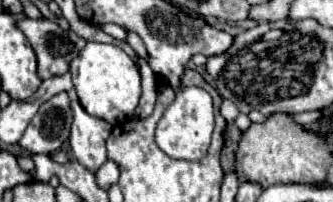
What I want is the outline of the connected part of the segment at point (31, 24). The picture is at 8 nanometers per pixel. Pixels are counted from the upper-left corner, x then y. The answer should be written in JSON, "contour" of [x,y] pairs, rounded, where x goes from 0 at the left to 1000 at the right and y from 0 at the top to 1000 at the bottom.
{"contour":[[[75,89],[69,109],[57,109],[57,139],[69,149],[111,267],[111,366],[123,396],[201,356],[213,297],[261,218],[261,198],[219,149],[195,149],[171,109],[135,89]]]}

